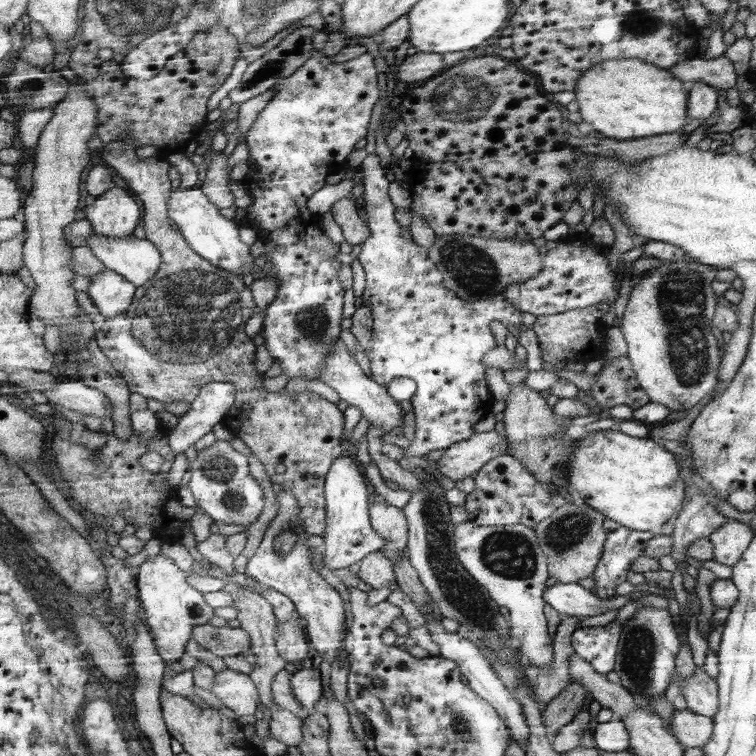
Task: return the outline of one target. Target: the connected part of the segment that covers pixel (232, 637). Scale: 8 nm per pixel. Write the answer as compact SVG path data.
M202 624L194 628L194 640L201 648L206 648L208 652L222 657L240 655L251 648L250 635L242 627L216 627Z

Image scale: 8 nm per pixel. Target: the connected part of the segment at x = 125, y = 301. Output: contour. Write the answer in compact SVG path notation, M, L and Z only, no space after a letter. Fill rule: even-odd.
M104 269L98 274L90 276L92 283L86 293L90 300L98 307L100 314L105 318L112 318L122 316L133 304L133 298L136 296L137 286L130 282L129 279L124 278L121 274L113 270Z

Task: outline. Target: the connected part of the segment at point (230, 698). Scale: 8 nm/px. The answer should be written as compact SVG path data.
M229 668L217 672L210 691L238 716L263 712L260 691L250 675Z

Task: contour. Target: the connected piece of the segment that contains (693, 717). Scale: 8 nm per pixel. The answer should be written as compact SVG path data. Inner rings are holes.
M688 708L674 711L669 726L677 741L686 748L704 747L713 734L713 718L696 714Z

